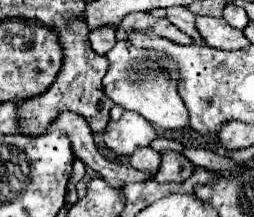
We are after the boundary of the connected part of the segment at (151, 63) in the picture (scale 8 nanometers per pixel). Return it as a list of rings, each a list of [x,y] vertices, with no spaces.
[[[118,41],[114,49],[106,53],[110,67],[104,77],[104,93],[116,105],[124,107],[126,111],[136,111],[144,119],[148,119],[154,127],[162,131],[182,131],[188,129],[190,117],[188,109],[178,95],[178,65],[164,53],[154,49],[134,47],[130,41]]]

